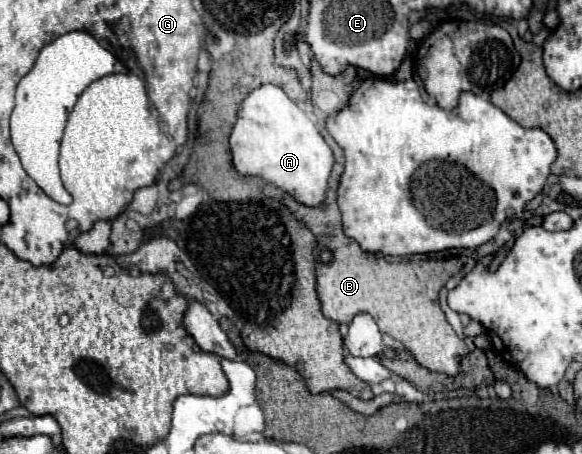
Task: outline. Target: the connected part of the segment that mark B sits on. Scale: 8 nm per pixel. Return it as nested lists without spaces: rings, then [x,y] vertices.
[[[314,59],[310,61],[310,73],[312,73],[312,83],[314,83],[312,99],[314,99],[314,109],[318,117],[318,129],[334,151],[330,187],[326,193],[326,201],[318,207],[306,207],[294,201],[294,197],[290,195],[284,195],[282,203],[294,213],[296,219],[300,219],[314,233],[318,241],[318,247],[314,249],[314,263],[316,263],[316,279],[318,279],[316,291],[322,303],[322,313],[336,323],[350,323],[354,319],[354,313],[370,313],[374,321],[378,321],[378,329],[382,329],[382,333],[394,337],[396,341],[404,343],[404,347],[414,355],[414,359],[422,367],[444,373],[444,375],[458,375],[460,359],[468,355],[470,349],[448,325],[438,305],[438,291],[450,279],[450,269],[446,267],[446,261],[438,259],[438,261],[420,261],[420,263],[412,263],[412,261],[390,263],[374,253],[362,251],[354,239],[342,233],[340,211],[336,205],[336,185],[344,169],[344,157],[342,157],[342,149],[328,135],[324,121],[328,115],[340,109],[338,105],[340,99],[342,103],[346,103],[350,95],[348,89],[354,91],[360,79],[354,79],[352,71],[346,71],[338,77],[326,75],[324,69]]]

